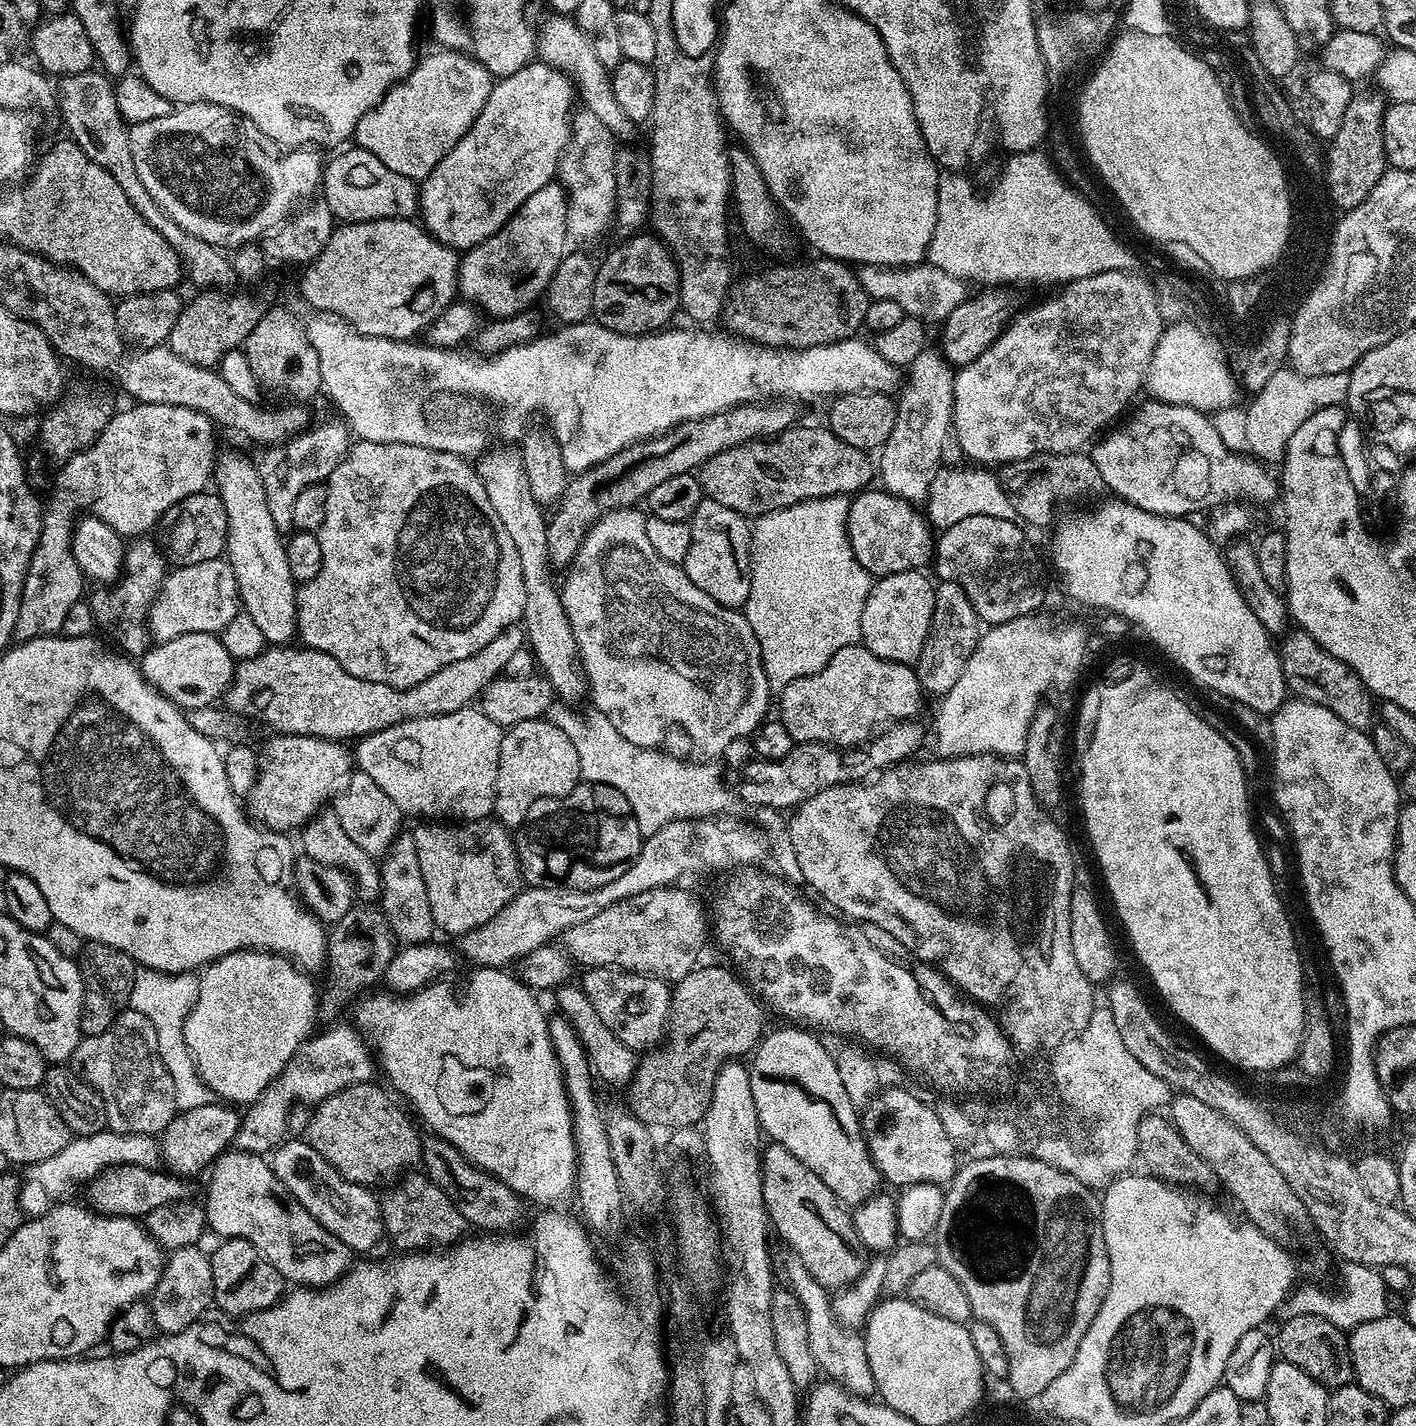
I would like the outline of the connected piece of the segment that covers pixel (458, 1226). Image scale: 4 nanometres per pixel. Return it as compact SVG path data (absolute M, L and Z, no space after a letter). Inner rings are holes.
M427 1175L412 1176L408 1180L408 1192L393 1187L380 1200L380 1213L384 1219L384 1231L400 1247L401 1253L421 1250L443 1250L459 1241L469 1231L470 1225L450 1199Z

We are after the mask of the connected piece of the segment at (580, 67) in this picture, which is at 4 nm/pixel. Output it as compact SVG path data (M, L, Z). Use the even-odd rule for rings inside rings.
M548 14L548 17L538 24L538 39L536 41L536 56L539 63L550 66L559 72L565 72L578 91L579 99L583 107L594 113L597 118L606 125L617 141L624 142L638 132L638 126L626 113L618 107L618 101L614 99L614 86L610 70L598 62L594 54L594 46L590 46L590 38L582 34L582 30L576 24L575 19L568 14Z

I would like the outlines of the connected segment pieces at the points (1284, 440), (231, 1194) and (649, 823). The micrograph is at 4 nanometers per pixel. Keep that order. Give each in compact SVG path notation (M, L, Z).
M1288 366L1276 370L1261 393L1252 400L1251 406L1245 409L1247 451L1264 464L1281 463L1290 435L1294 434L1311 414L1330 405L1345 403L1349 386L1349 372L1302 376Z
M229 1150L212 1163L207 1173L208 1197L202 1200L204 1219L207 1227L217 1232L220 1238L245 1239L253 1244L270 1262L275 1270L284 1276L285 1281L292 1286L307 1286L309 1288L326 1288L335 1284L354 1263L352 1249L344 1245L341 1240L334 1238L330 1230L326 1230L314 1219L282 1186L282 1182L274 1174L271 1163L263 1155L255 1152Z
M557 702L546 718L558 726L570 742L574 742L580 774L587 783L614 786L614 790L626 794L626 802L630 802L641 837L653 836L662 826L675 820L703 820L731 813L728 811L738 804L737 793L720 781L720 772L712 765L715 763L691 764L660 748L634 746L626 742L626 738L622 738L622 734L618 734L618 730L614 730L611 722L599 712L592 710L588 717L584 717L572 708L575 707Z

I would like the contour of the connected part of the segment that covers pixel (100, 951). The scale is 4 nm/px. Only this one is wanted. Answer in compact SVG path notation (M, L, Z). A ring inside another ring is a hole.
M102 942L85 943L78 957L80 977L84 987L82 1010L80 1011L80 1030L83 1035L102 1034L106 1026L118 1018L120 1012L129 1007L131 986L138 969L136 961L131 960L122 950L106 946Z

